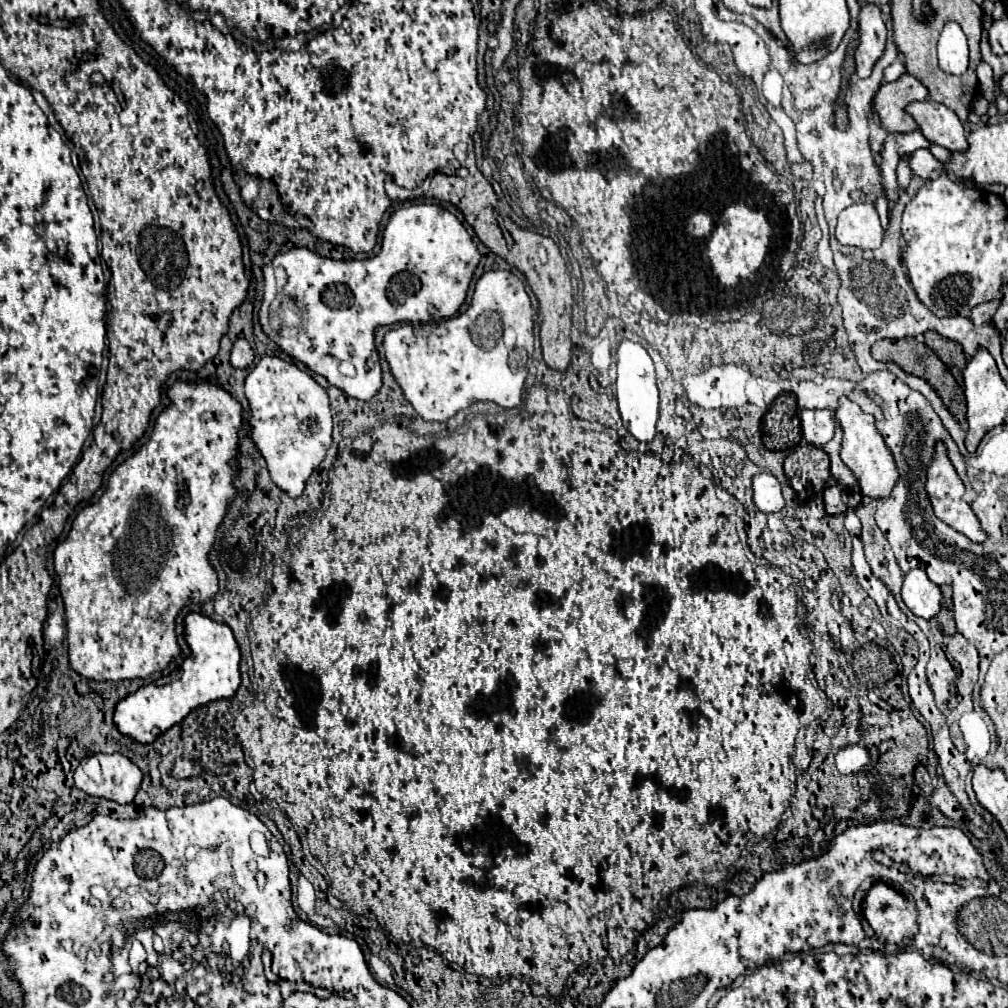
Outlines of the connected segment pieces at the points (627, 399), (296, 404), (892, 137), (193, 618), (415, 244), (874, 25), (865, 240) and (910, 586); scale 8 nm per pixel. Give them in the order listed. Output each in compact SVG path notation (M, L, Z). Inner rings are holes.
M622 340L618 344L618 380L614 384L614 394L618 400L618 410L624 422L624 428L638 440L650 442L656 436L656 422L658 422L658 388L654 376L654 364L648 352L630 340Z
M264 356L246 378L246 398L252 414L252 440L268 464L270 478L290 498L302 498L306 480L324 460L332 442L332 416L326 390L296 364Z
M920 130L906 132L906 134L890 134L884 140L882 150L882 182L888 196L888 216L894 210L894 202L898 200L898 186L896 186L896 166L904 154L910 154L918 148L928 148L930 142L922 136Z
M192 612L186 616L186 634L186 640L192 648L192 658L184 660L176 676L170 674L166 678L158 678L156 682L142 686L118 702L114 724L124 736L142 744L154 742L162 732L182 722L194 708L232 698L236 694L240 686L240 648L232 636L232 630L226 624L218 624L202 614Z
M412 204L408 208L400 208L396 210L392 216L390 216L390 222L388 226L384 228L384 240L382 240L382 250L378 256L374 258L368 258L368 260L350 260L350 262L338 262L338 260L332 260L332 258L322 258L318 254L314 254L312 250L308 248L294 248L286 254L278 254L272 264L268 264L264 268L264 300L262 300L262 306L260 306L260 324L264 328L264 332L284 350L288 352L292 358L304 362L310 370L314 370L316 374L322 374L324 378L328 378L328 382L332 386L338 386L342 392L346 392L348 396L352 398L358 398L358 400L370 400L380 388L382 388L382 368L380 368L380 356L376 352L376 344L374 344L374 330L382 324L394 324L394 322L428 322L432 318L448 318L448 316L454 316L460 306L464 304L466 300L466 292L468 292L468 286L470 286L470 280L474 276L474 270L480 262L480 252L478 248L474 246L470 234L466 232L466 228L460 224L460 220L450 214L446 208L438 206L438 204ZM276 268L284 268L286 274L288 274L288 280L286 280L286 288L284 288L284 294L286 298L282 298L286 310L280 308L280 286L274 278L274 270ZM280 326L286 326L286 338L280 338Z
M864 4L858 18L858 34L860 44L856 48L856 74L858 78L866 78L872 72L872 66L884 52L886 42L886 26L880 16L880 8L876 4Z
M858 202L840 212L836 240L844 246L876 250L882 244L884 228L872 202Z
M918 568L906 574L902 584L902 600L914 616L930 620L940 612L942 592L934 582L928 580L924 570Z

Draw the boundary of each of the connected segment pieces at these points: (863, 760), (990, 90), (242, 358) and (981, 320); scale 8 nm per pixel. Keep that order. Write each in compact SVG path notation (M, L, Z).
M846 746L836 754L836 766L842 774L864 772L872 768L872 760L866 748L860 746Z
M983 59L977 66L976 74L978 76L979 86L983 97L989 102L996 103L993 71L991 67L983 61Z
M236 338L234 346L232 346L232 354L230 354L230 364L234 368L248 368L252 364L252 348L248 344L246 338Z
M992 300L992 302L984 302L984 304L978 304L976 308L972 308L972 314L970 314L970 320L976 324L976 326L982 326L982 324L988 324L994 316L998 308L998 300Z

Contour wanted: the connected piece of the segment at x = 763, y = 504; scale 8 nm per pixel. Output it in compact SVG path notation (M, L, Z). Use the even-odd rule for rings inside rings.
M760 472L752 478L754 488L754 504L760 512L778 512L784 508L784 498L780 492L778 480L770 472Z

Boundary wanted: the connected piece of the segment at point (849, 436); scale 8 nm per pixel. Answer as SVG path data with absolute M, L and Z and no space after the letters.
M840 398L840 406L836 410L836 422L844 430L840 456L842 456L844 464L854 472L854 476L862 488L862 494L868 498L886 498L898 480L898 470L894 466L894 458L892 458L890 450L886 448L882 436L876 430L874 418L870 414L862 412L862 408L858 404L850 402L848 398Z

